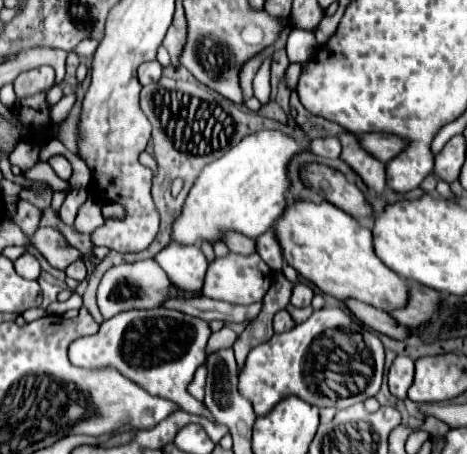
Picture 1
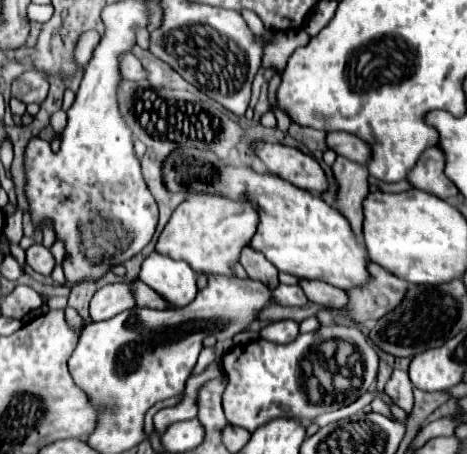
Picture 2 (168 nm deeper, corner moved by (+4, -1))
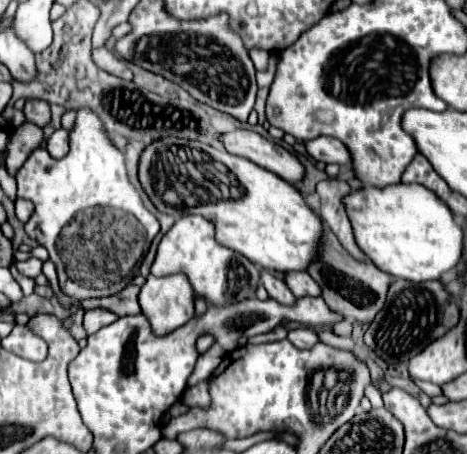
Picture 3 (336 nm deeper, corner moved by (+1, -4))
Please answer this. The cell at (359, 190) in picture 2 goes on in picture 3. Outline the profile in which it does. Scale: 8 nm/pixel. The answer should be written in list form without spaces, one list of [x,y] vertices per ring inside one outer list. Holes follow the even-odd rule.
[[[326,179],[326,181],[320,181],[316,185],[316,193],[320,195],[320,201],[322,201],[322,207],[320,207],[322,219],[328,223],[332,233],[340,239],[340,243],[356,259],[364,261],[366,255],[356,245],[354,233],[352,233],[352,225],[350,225],[350,219],[346,215],[346,205],[342,201],[346,195],[350,195],[350,191],[352,191],[350,185],[346,181],[340,181],[340,179]]]

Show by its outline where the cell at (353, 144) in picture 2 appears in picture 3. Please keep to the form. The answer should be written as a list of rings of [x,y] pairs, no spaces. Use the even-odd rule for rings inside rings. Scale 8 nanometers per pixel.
[[[316,137],[312,141],[306,141],[306,149],[316,161],[352,165],[352,155],[348,147],[334,137]]]

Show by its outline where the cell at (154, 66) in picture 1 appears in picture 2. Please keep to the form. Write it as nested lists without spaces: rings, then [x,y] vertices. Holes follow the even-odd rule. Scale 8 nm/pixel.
[[[127,52],[127,56],[123,56],[123,60],[119,60],[119,72],[123,72],[125,80],[143,80],[147,76],[141,62],[129,52]]]

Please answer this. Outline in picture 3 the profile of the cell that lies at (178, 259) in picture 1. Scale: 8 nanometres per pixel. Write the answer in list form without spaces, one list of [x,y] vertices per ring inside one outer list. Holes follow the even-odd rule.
[[[150,273],[140,289],[138,301],[158,335],[172,331],[194,317],[194,289],[182,273],[166,277],[154,277]]]

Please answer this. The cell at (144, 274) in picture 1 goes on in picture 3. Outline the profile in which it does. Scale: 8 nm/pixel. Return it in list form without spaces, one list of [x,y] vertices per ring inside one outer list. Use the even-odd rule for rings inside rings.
[[[100,307],[98,309],[88,309],[84,313],[84,329],[86,329],[88,335],[92,335],[100,327],[114,323],[116,319],[118,319],[118,315],[112,313],[112,311],[108,311],[108,309],[100,309]]]

